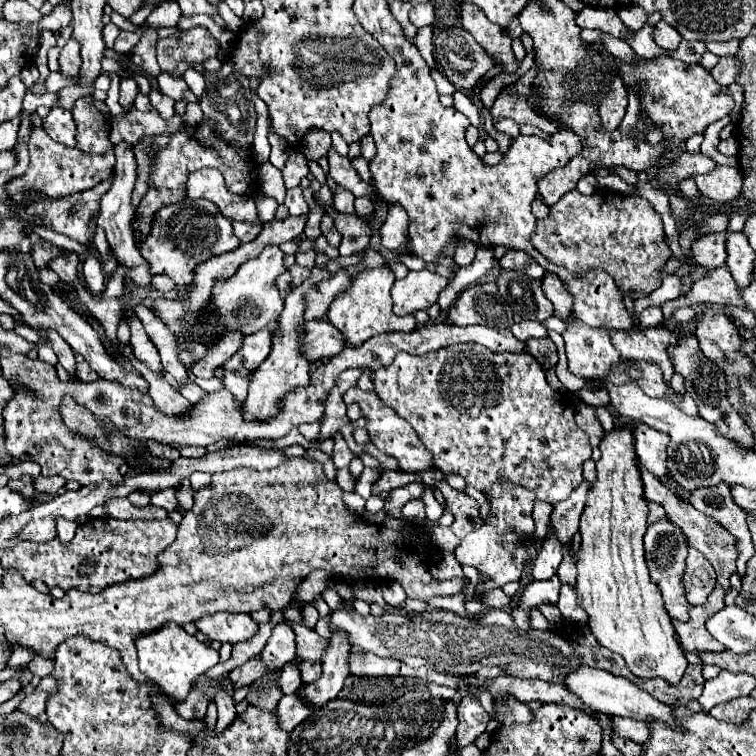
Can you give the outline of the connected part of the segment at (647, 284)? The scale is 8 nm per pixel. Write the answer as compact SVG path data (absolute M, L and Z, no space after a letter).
M573 189L551 207L547 219L537 221L531 243L549 261L569 271L585 271L589 267L605 269L613 275L623 295L639 299L661 285L659 267L663 263L663 249L659 243L663 239L663 221L647 199L639 195L627 197L607 189L583 195Z

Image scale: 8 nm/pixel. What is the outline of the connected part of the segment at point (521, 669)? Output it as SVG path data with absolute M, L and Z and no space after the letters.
M487 609L473 617L461 617L451 611L431 611L415 615L383 613L381 617L361 617L359 613L333 611L331 631L337 627L349 633L351 643L357 649L371 651L381 657L399 659L411 667L431 667L453 677L467 673L465 663L509 663L509 675L515 677L539 677L543 681L563 679L571 669L579 665L573 657L571 645L551 631L519 631L509 613L503 609Z

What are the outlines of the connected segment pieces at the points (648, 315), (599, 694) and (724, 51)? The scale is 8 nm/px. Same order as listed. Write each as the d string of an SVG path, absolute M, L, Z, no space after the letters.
M647 307L641 315L639 315L639 325L641 327L655 327L663 323L663 311L661 307Z
M579 665L575 671L571 671L571 675L567 675L567 679L563 679L563 687L569 687L569 691L573 695L577 695L583 705L609 713L609 715L623 715L623 717L633 717L637 721L647 721L647 719L663 719L667 723L671 723L671 727L675 727L673 723L673 715L671 715L671 707L659 703L655 697L651 697L647 691L641 691L639 687L635 687L629 679L611 675L607 671L601 669L593 669L587 665Z
M731 39L731 43L707 43L707 49L715 55L735 55L739 47L739 39Z

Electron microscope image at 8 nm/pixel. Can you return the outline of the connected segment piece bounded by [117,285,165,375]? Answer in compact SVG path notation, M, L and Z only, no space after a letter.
M131 285L123 287L123 293L117 297L121 303L121 323L125 323L131 331L131 349L133 349L133 357L141 363L145 363L153 373L165 375L161 359L159 359L159 351L155 347L155 343L149 339L149 335L143 329L141 319L135 315L135 311L131 309L131 301L133 301L133 291Z

